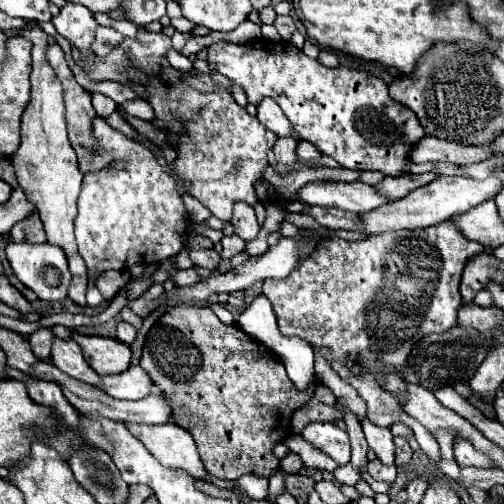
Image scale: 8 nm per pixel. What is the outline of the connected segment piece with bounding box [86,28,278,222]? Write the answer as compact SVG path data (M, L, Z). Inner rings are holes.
M138 30L138 36L130 44L114 48L106 58L98 58L98 68L86 68L92 80L114 80L128 84L140 98L154 106L156 118L166 120L168 128L178 134L168 134L168 142L178 152L176 172L182 180L190 184L190 194L200 200L212 216L222 222L232 220L232 206L236 202L248 202L254 206L258 196L254 192L254 182L262 178L262 170L268 166L266 154L278 140L256 116L250 116L244 108L236 104L232 94L202 74L200 78L210 84L210 92L198 92L186 82L190 74L180 74L170 68L166 52L170 48L170 38L154 32Z

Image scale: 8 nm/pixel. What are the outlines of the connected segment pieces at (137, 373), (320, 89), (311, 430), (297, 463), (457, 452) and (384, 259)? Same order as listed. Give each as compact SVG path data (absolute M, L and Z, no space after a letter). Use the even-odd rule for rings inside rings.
M130 366L120 374L102 376L98 388L104 390L112 398L124 400L140 400L150 394L150 376L140 366Z
M264 38L246 42L246 44L232 44L232 42L216 42L208 46L208 58L214 68L226 76L234 86L240 86L250 104L258 106L262 98L270 96L276 104L284 110L286 118L300 132L302 140L312 142L322 154L332 156L342 168L352 170L378 170L386 176L402 176L402 168L408 164L408 152L412 146L424 136L424 130L414 116L412 110L394 102L388 96L388 86L364 70L350 70L350 68L326 68L320 66L318 60L308 60L306 54L290 42L270 42Z
M322 422L310 424L310 426L306 426L302 436L308 442L312 442L318 450L328 454L340 466L350 462L350 440L348 440L348 434L344 430L340 430L336 424L322 424Z
M288 452L288 454L286 454L282 460L280 460L280 468L282 468L284 472L296 474L296 472L302 468L302 460L300 460L300 456L298 456L298 454Z
M456 442L454 444L454 456L458 466L474 466L474 468L492 468L490 458L478 454L470 442Z
M442 222L420 230L384 232L358 242L330 238L318 246L318 252L292 270L290 276L282 280L266 280L262 292L272 302L280 332L284 336L298 336L312 348L328 348L328 354L324 354L326 362L344 382L358 390L368 406L366 418L378 426L390 428L402 412L402 402L398 396L406 390L406 380L402 376L406 358L420 338L432 332L446 332L456 324L456 312L462 306L458 286L464 264L482 250L482 244L470 242L458 234L452 222ZM362 358L370 360L370 364L362 364ZM376 360L384 362L390 372L374 366Z

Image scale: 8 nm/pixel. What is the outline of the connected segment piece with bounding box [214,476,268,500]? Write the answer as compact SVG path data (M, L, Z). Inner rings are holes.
M242 476L240 480L230 480L230 482L222 482L222 480L214 480L216 486L232 486L232 488L246 488L246 496L252 500L264 500L268 496L268 480L264 478L254 478L254 476Z

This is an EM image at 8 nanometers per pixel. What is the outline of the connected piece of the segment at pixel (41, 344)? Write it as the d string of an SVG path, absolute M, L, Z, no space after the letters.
M38 328L34 334L30 334L28 342L38 360L50 358L50 340L52 340L52 332L48 328Z

